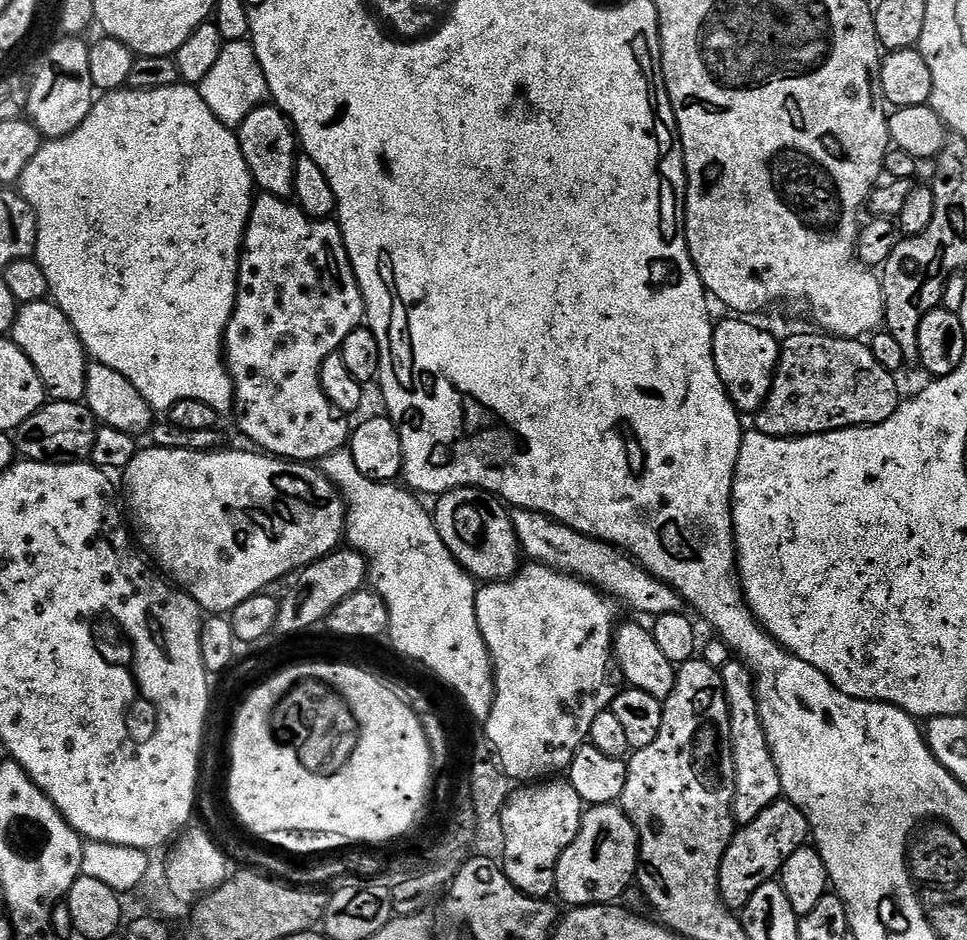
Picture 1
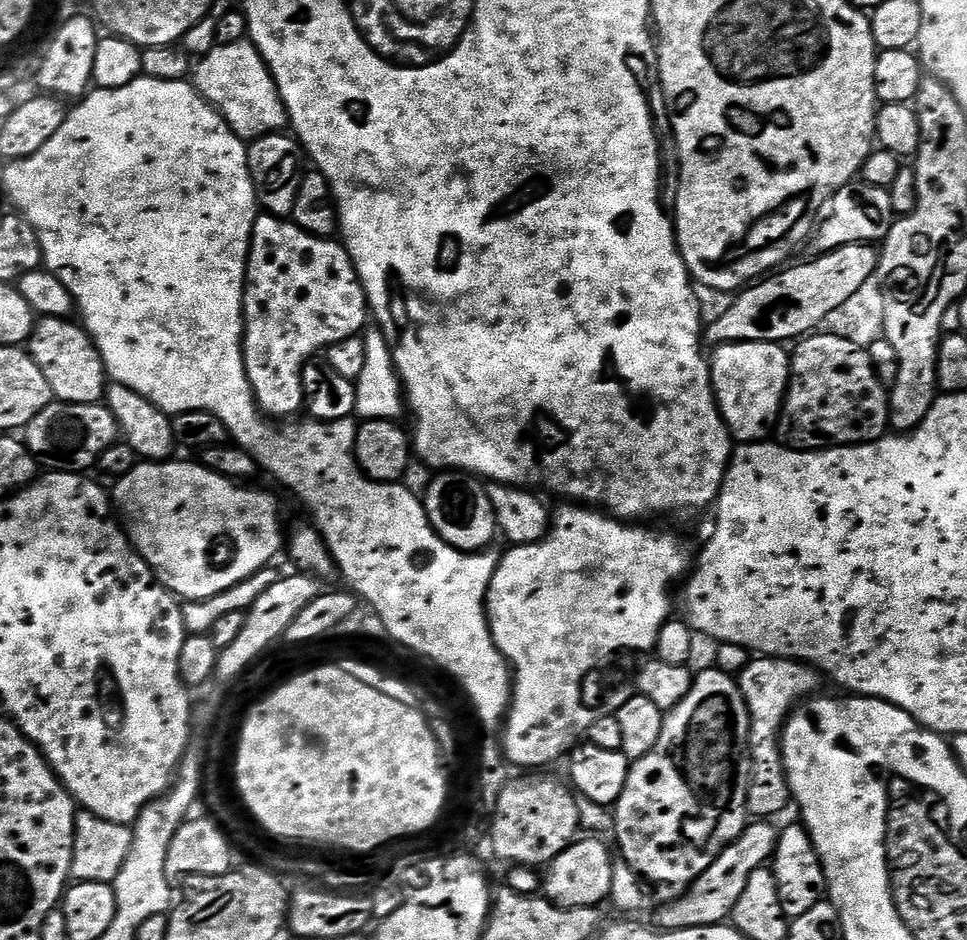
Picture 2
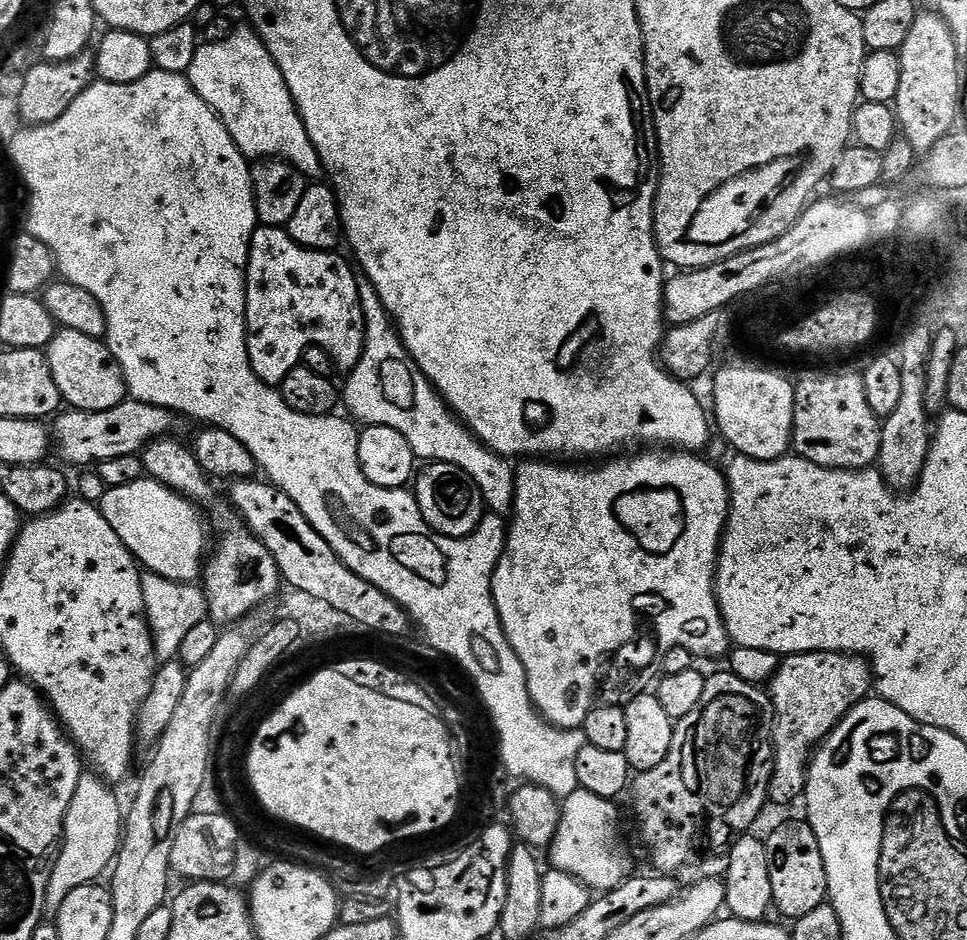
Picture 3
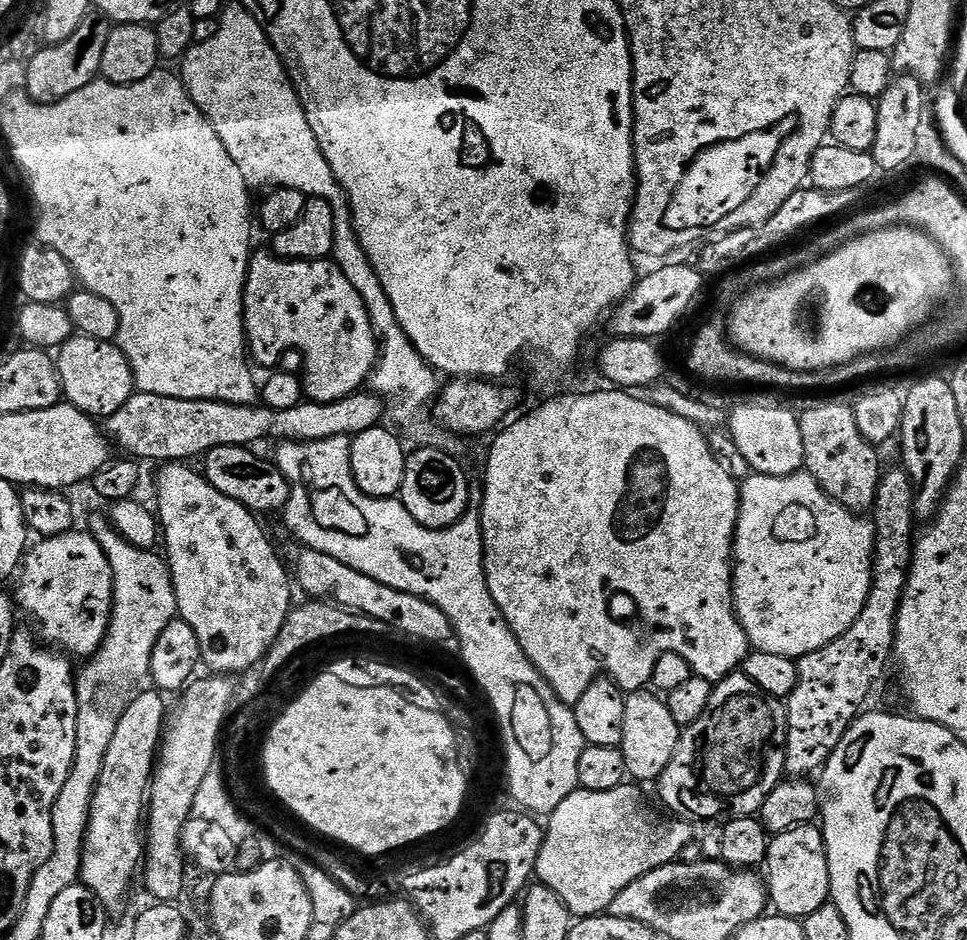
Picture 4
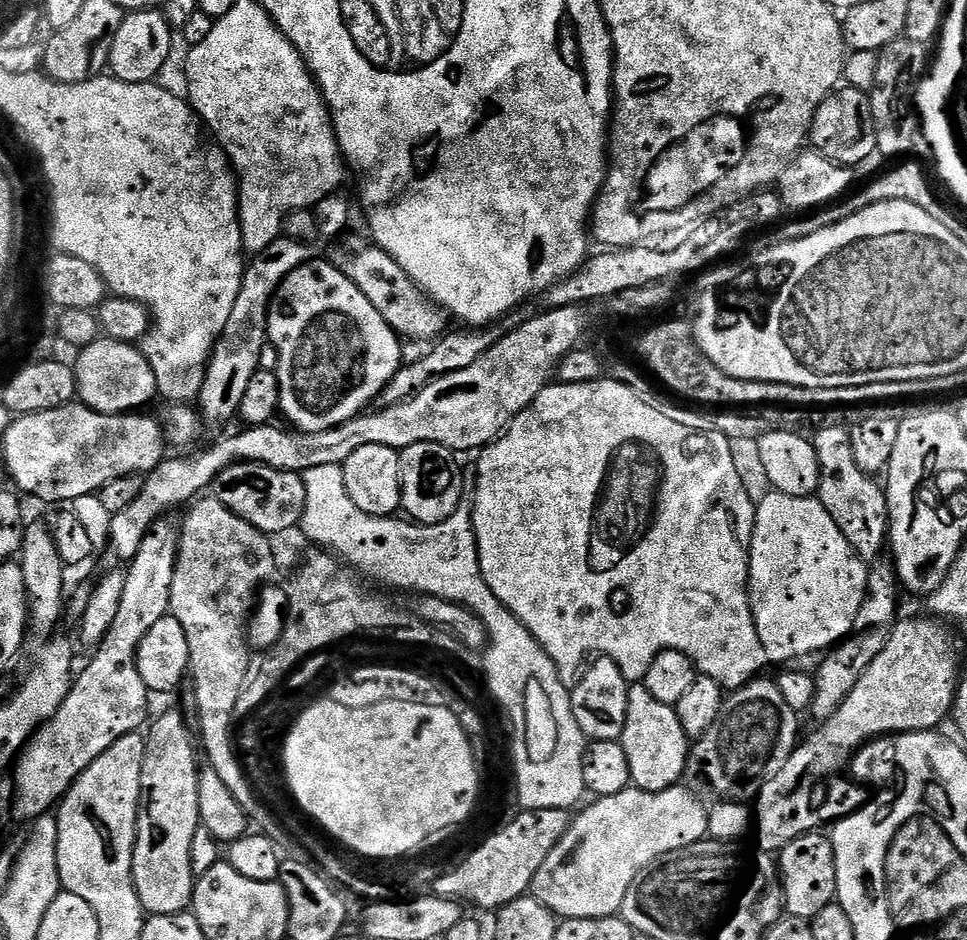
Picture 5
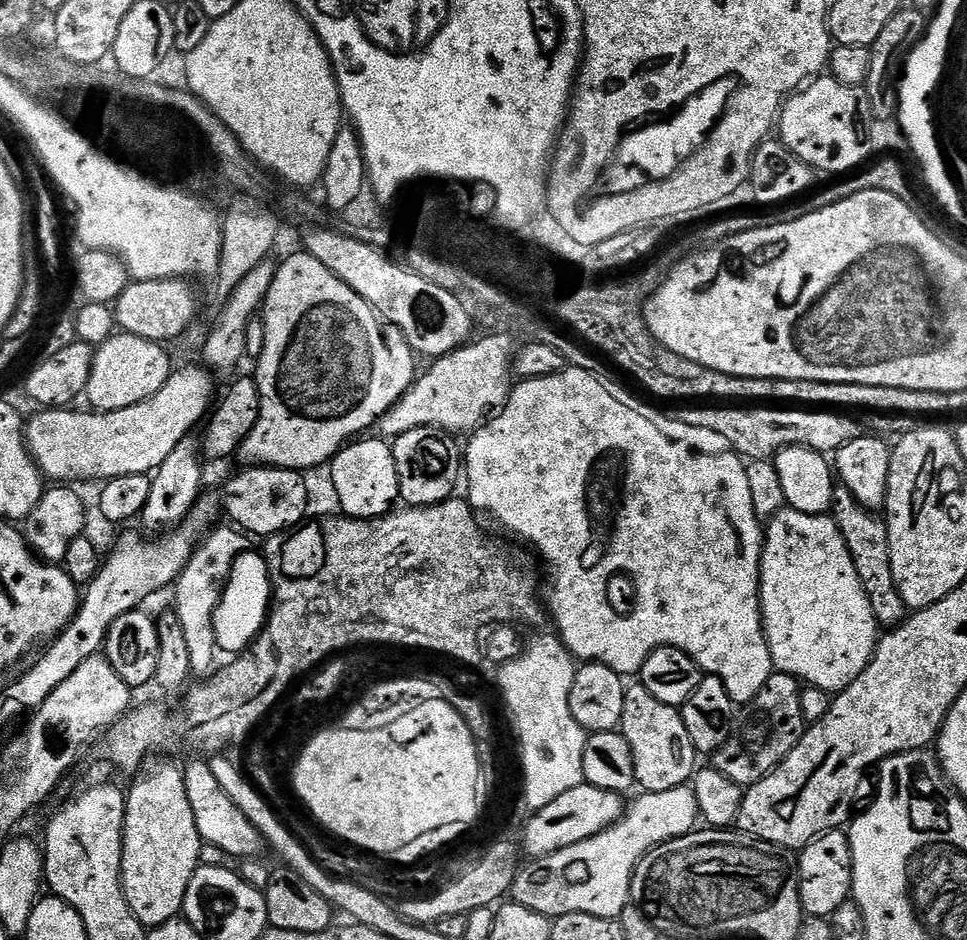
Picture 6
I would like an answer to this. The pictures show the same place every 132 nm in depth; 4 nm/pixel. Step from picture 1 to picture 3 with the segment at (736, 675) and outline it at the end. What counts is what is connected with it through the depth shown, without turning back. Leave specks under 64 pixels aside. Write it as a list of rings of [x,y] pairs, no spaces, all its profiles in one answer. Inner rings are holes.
[[[798,652],[785,655],[779,661],[779,668],[770,681],[772,709],[776,712],[776,724],[772,728],[776,757],[768,787],[768,798],[773,805],[792,804],[803,797],[808,785],[808,765],[812,763],[816,749],[840,725],[841,718],[851,708],[869,699],[873,688],[872,666],[864,656],[853,656],[850,652]]]

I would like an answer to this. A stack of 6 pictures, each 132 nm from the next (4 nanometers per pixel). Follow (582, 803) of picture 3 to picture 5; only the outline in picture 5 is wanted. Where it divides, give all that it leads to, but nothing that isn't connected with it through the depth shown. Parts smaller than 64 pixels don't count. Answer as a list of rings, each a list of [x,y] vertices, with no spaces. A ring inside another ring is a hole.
[[[629,786],[625,792],[593,799],[593,804],[585,812],[575,813],[566,835],[554,850],[550,850],[550,854],[546,854],[546,862],[538,866],[530,895],[557,918],[577,920],[617,915],[626,898],[626,890],[630,890],[642,869],[653,864],[659,856],[682,850],[708,836],[708,808],[700,800],[703,799],[697,793],[684,786],[661,792],[643,792],[641,788]]]

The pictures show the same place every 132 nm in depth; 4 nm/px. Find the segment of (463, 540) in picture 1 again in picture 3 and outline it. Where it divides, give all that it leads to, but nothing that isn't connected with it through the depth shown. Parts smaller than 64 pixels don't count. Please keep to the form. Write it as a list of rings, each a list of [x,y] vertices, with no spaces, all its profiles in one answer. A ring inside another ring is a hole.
[[[428,462],[415,477],[414,495],[424,515],[424,521],[443,536],[462,538],[469,536],[486,514],[484,499],[476,483],[458,466]]]

